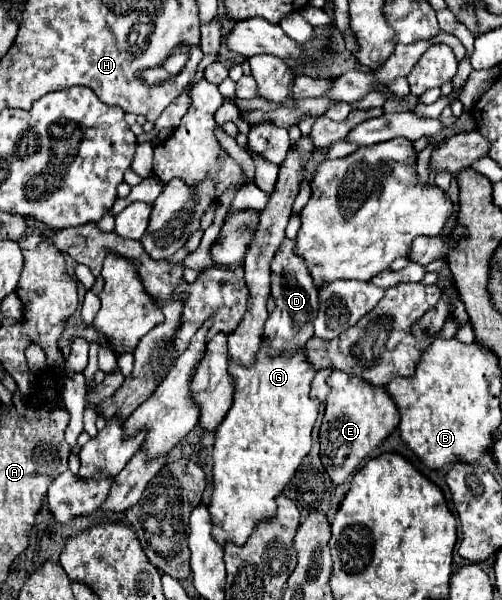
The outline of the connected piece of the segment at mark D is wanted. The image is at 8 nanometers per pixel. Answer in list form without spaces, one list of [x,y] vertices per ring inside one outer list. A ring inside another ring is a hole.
[[[284,238],[272,260],[270,270],[272,270],[272,298],[276,302],[276,310],[266,320],[264,336],[268,336],[276,352],[304,346],[314,336],[312,322],[318,312],[318,290],[312,282],[312,276],[308,274],[308,266],[304,258],[300,258],[294,252],[294,240]]]

